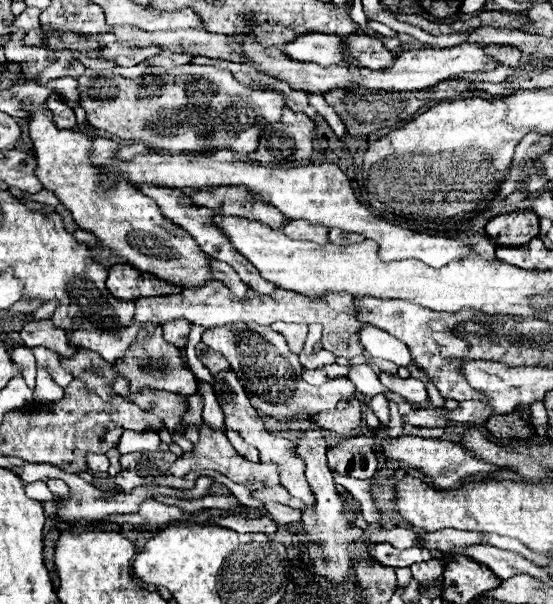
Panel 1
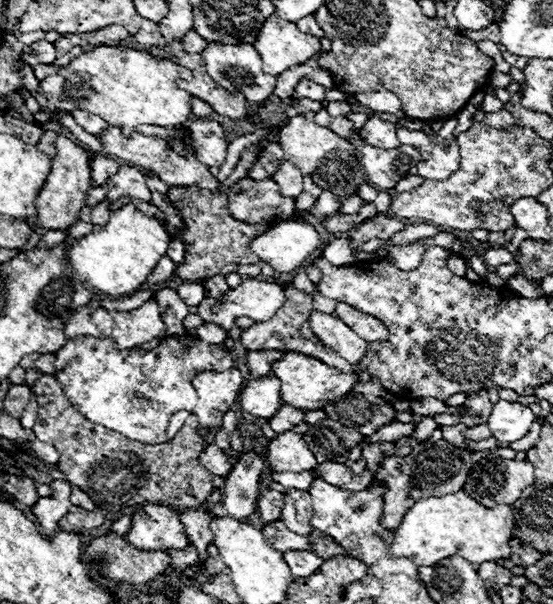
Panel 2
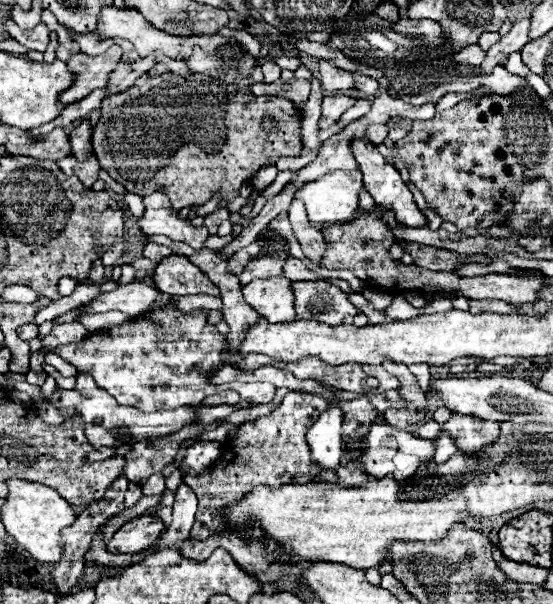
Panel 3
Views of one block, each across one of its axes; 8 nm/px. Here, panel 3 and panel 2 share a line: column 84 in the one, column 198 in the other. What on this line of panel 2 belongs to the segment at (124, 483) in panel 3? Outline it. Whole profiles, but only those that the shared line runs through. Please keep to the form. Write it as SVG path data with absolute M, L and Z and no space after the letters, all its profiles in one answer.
M184 510L180 514L180 522L186 528L188 540L196 546L198 554L202 554L202 556L206 554L206 546L214 540L214 538L210 538L212 536L212 532L210 532L212 516L214 514L206 512L206 510Z

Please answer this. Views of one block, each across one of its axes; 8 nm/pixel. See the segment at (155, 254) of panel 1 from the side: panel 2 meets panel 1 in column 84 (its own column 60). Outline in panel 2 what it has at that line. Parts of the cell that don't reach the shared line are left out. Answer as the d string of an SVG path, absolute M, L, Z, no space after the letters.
M58 136L56 150L58 156L52 158L52 174L48 174L48 182L44 184L44 190L40 190L40 198L36 198L38 226L48 230L64 230L78 220L82 206L86 206L86 194L92 182L90 160L84 148L76 146L72 140L64 136Z

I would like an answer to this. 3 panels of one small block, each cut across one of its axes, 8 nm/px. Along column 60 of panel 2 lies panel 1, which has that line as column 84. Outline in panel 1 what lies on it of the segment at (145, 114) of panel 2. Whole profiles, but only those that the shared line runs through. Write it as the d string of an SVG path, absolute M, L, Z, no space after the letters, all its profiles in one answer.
M186 64L170 68L160 76L144 76L142 80L128 80L120 74L90 70L86 68L84 74L78 78L78 100L96 100L94 110L86 110L88 124L94 128L112 132L122 140L144 142L158 150L168 150L176 154L184 152L216 152L216 150L232 150L238 154L250 154L258 148L260 134L272 122L280 122L282 108L286 106L286 96L278 90L254 90L246 84L234 80L228 70L216 68L216 80L212 82L212 68Z

